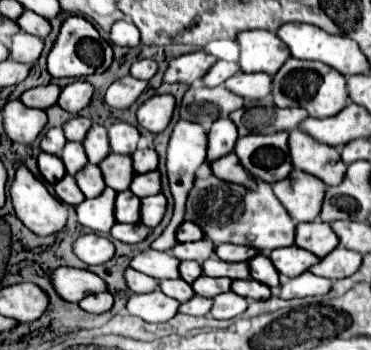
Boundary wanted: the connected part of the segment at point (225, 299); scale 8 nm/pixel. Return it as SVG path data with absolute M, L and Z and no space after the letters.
M232 292L218 294L218 298L212 300L214 300L214 306L210 310L212 318L236 318L248 308L248 300Z

